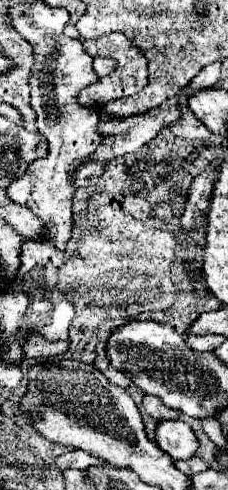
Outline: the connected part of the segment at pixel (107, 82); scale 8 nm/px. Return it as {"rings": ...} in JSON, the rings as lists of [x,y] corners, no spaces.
{"rings":[[[113,32],[109,36],[103,36],[103,38],[97,38],[97,40],[83,40],[83,46],[89,54],[93,56],[111,56],[117,60],[117,68],[113,70],[113,74],[97,80],[93,86],[87,86],[85,90],[81,90],[81,94],[77,96],[79,104],[85,106],[85,108],[93,108],[93,110],[101,110],[107,102],[113,102],[113,100],[119,100],[123,96],[131,96],[131,94],[137,94],[145,84],[147,84],[147,58],[141,54],[141,50],[137,50],[135,42],[129,40],[125,34],[119,34],[119,32]]]}

